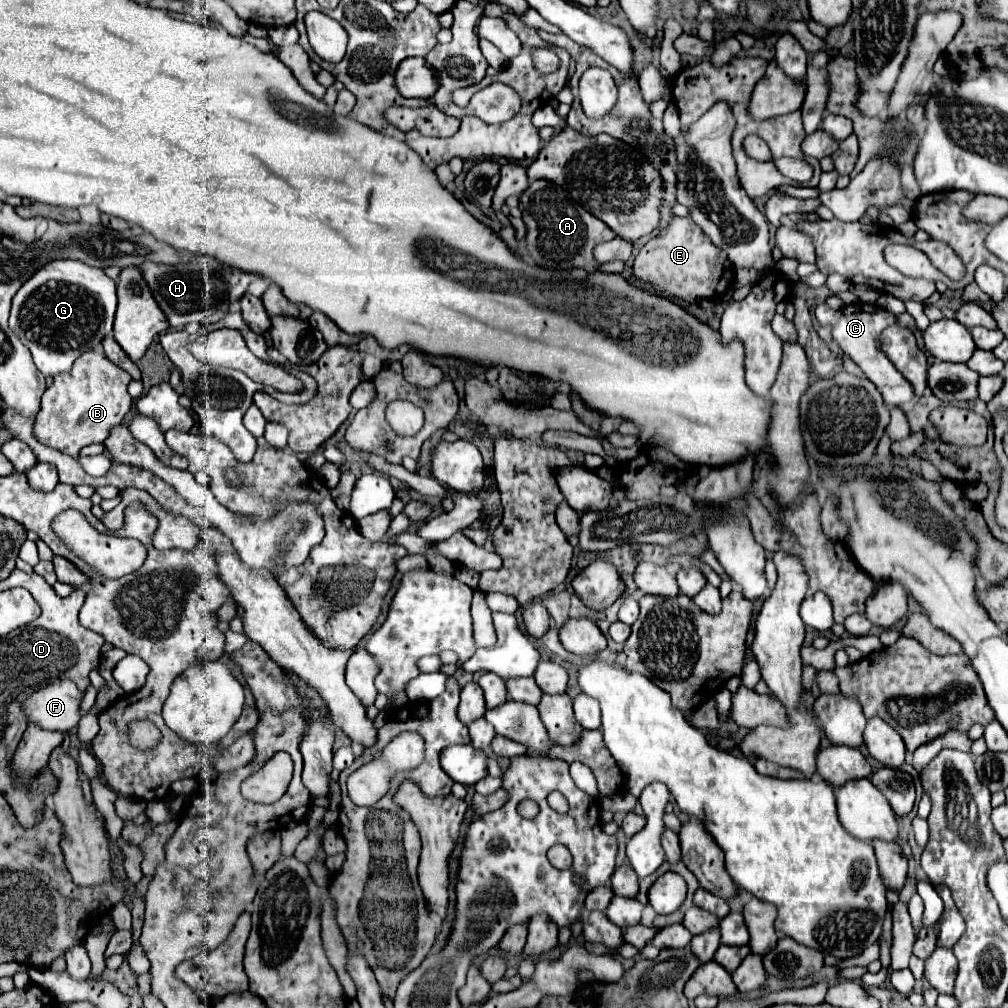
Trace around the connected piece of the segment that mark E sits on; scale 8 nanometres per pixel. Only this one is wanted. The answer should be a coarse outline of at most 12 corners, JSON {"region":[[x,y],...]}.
{"region":[[673,214],[633,278],[679,306],[723,296],[735,268]]}

